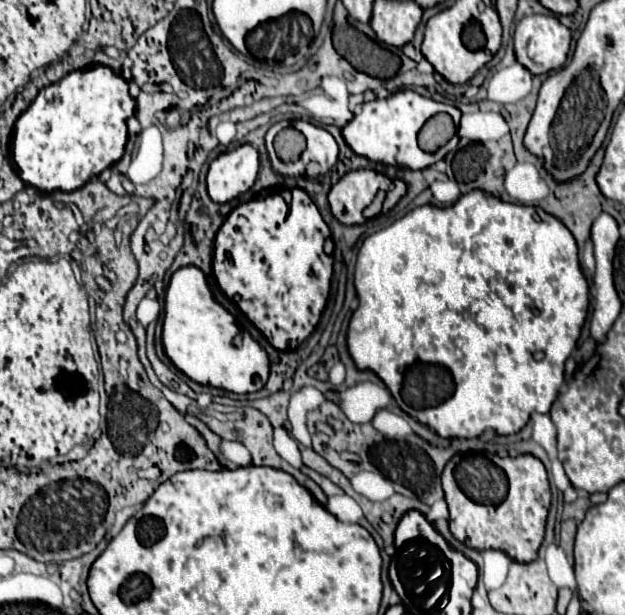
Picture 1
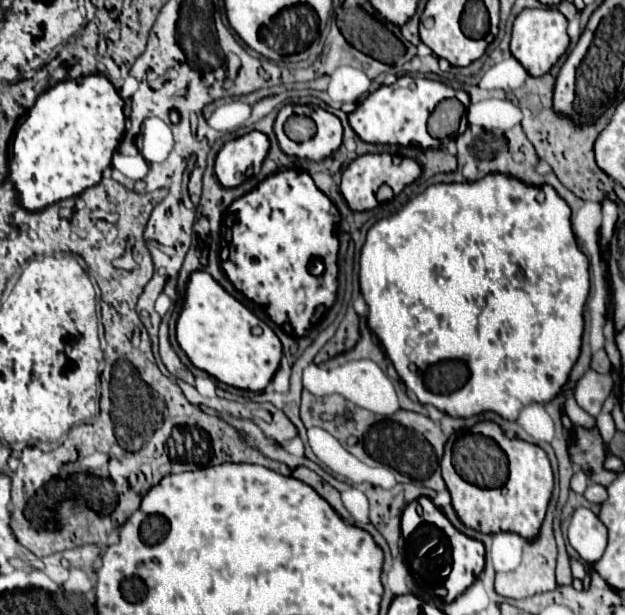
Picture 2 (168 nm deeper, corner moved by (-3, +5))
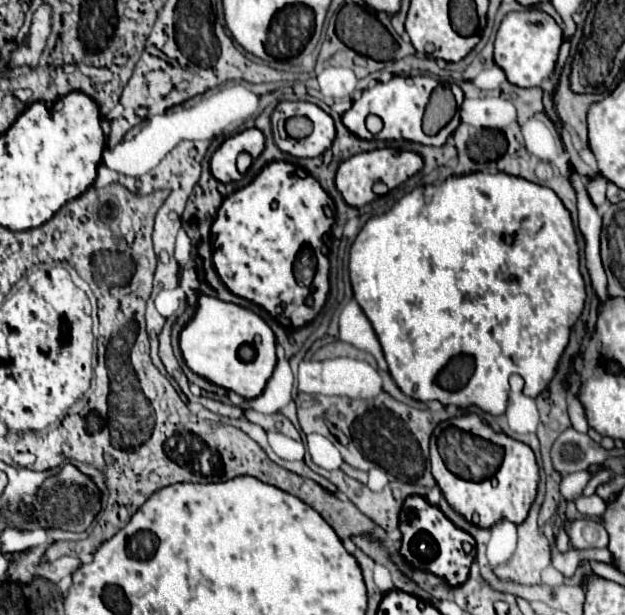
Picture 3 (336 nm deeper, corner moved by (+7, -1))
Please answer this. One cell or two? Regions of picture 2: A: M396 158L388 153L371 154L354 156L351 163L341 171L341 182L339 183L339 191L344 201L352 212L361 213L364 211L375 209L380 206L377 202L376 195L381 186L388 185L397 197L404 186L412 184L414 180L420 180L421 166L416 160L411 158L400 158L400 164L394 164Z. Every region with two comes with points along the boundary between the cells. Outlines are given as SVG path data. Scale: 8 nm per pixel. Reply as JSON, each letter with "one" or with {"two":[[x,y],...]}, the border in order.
{"A":"one"}

